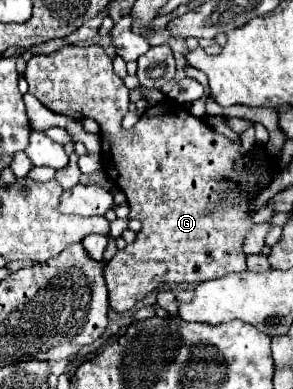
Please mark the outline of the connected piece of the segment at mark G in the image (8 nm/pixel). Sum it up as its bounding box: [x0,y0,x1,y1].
[26,45,276,313]

